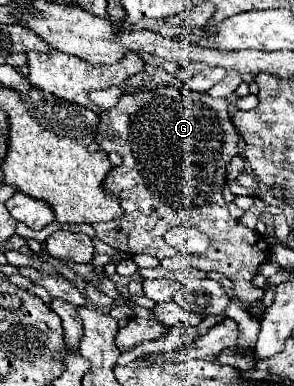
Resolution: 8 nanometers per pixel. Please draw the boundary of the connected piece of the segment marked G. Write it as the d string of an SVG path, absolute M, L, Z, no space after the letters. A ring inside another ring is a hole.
M157 88L149 92L123 94L113 108L103 110L99 114L95 142L101 146L101 150L119 152L123 156L123 164L113 168L107 176L105 188L119 196L125 216L95 224L93 228L97 238L115 250L129 254L151 254L159 260L179 252L195 270L221 272L233 282L235 298L243 304L243 308L255 318L261 318L265 312L265 304L261 300L263 290L253 284L253 278L269 260L271 248L265 242L265 236L245 228L229 214L221 192L213 192L213 186L223 186L227 162L239 154L239 134L227 108L229 104L225 98L213 98L209 94L191 90L185 92L181 88Z

